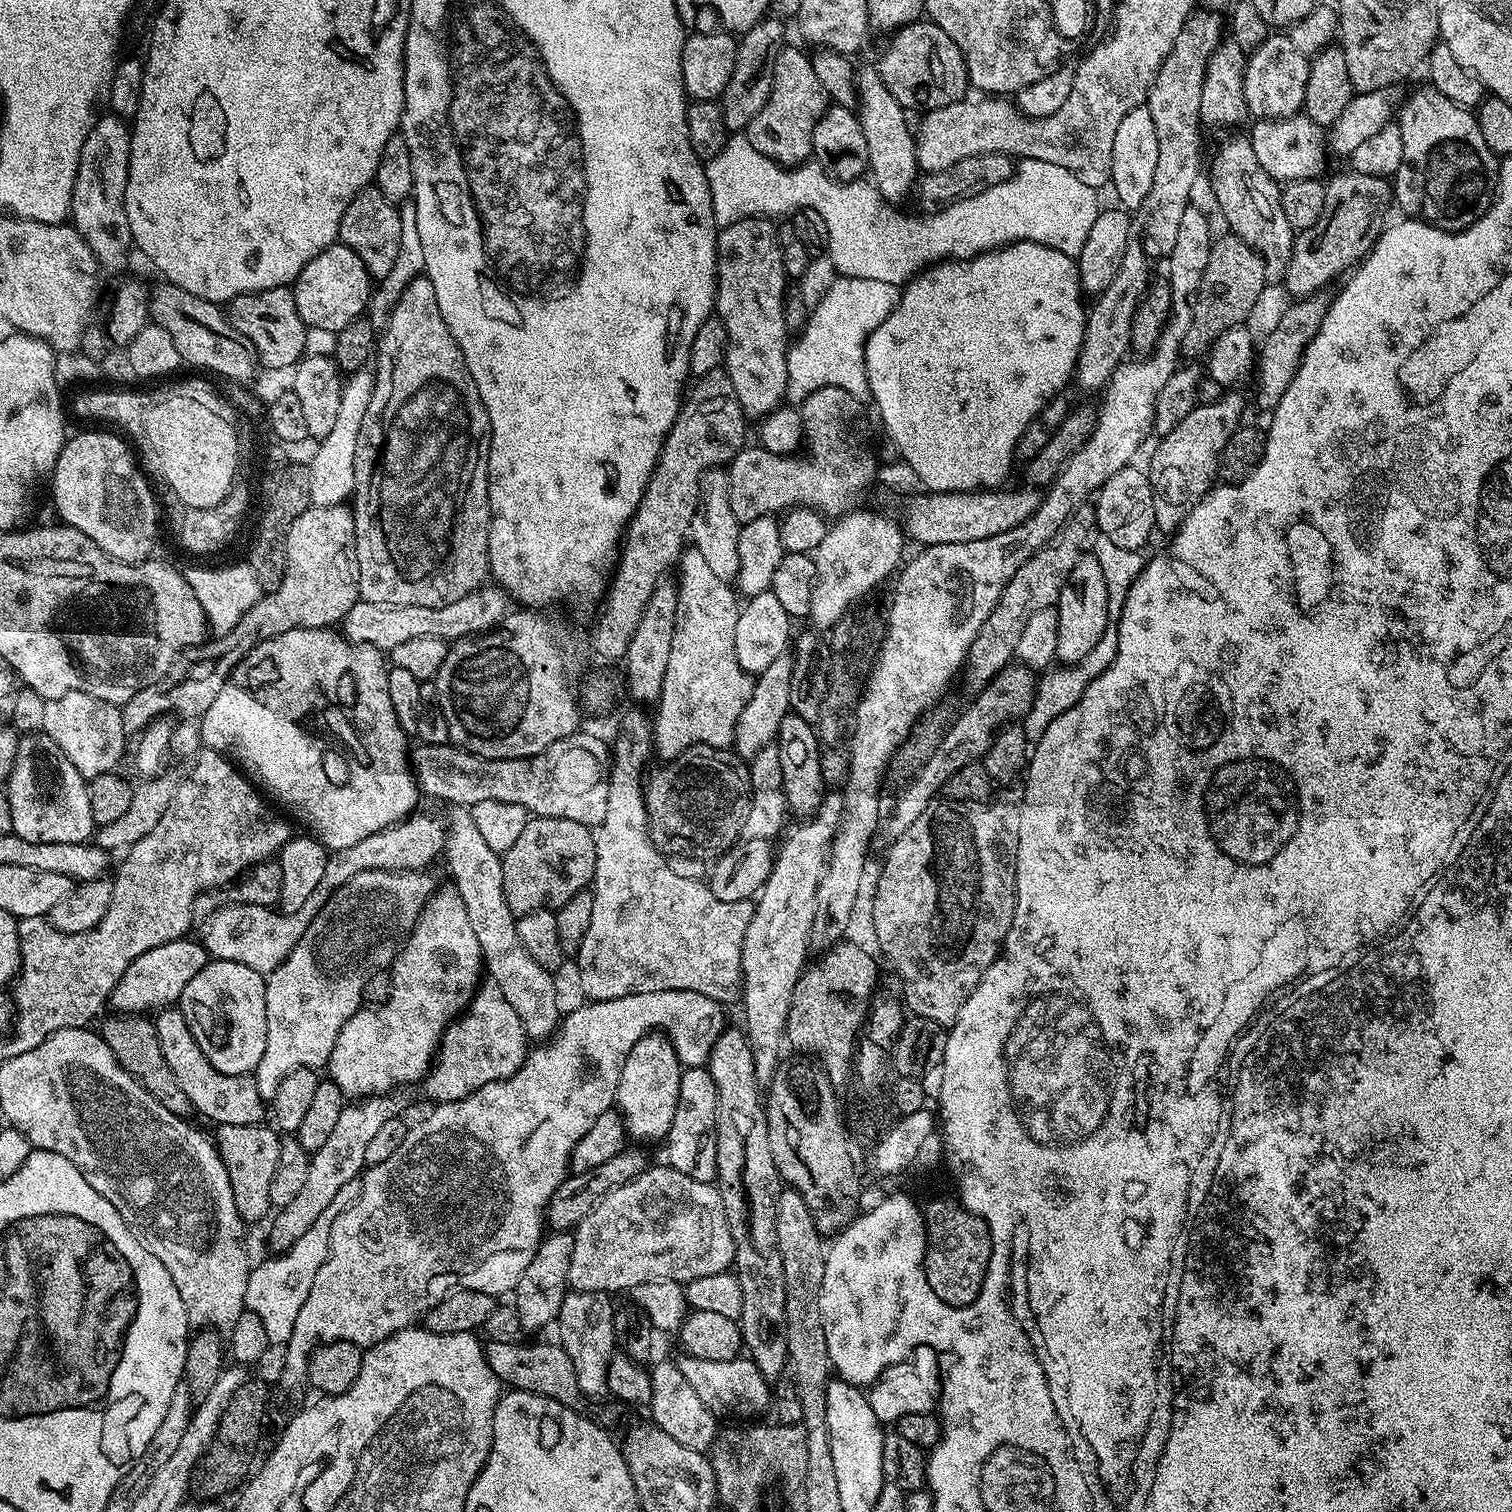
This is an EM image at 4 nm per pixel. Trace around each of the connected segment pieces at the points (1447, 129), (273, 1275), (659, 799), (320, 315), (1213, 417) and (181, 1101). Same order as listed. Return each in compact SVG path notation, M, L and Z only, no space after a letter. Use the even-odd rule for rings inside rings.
M1436 88L1408 92L1398 108L1402 162L1394 177L1394 204L1408 218L1419 217L1447 232L1468 228L1492 204L1498 158L1482 139L1475 115Z
M355 1179L346 1182L342 1190L338 1190L334 1202L322 1210L322 1218L298 1238L298 1242L286 1252L273 1255L273 1260L264 1260L260 1265L253 1267L248 1273L246 1282L246 1298L244 1306L247 1311L257 1315L262 1320L263 1329L266 1330L266 1338L271 1345L283 1346L294 1334L294 1322L302 1311L306 1297L310 1294L310 1286L314 1282L318 1270L322 1270L322 1262L326 1262L330 1250L330 1230L332 1222L338 1214L342 1214L355 1202L360 1193L360 1180Z
M695 744L667 761L656 773L647 777L644 784L644 805L648 811L648 834L655 846L665 856L693 856L707 861L733 847L738 836L738 825L750 803L750 784L745 773L728 761L727 751L711 748L709 744Z
M337 242L306 262L291 285L291 290L294 306L298 306L298 314L304 325L309 329L317 328L320 332L335 334L365 315L370 295L370 277L366 266L362 266L362 258L358 258L358 254L354 254L354 250L345 244Z
M1230 392L1213 405L1196 404L1174 430L1159 437L1160 445L1153 450L1152 461L1146 464L1154 494L1156 528L1159 531L1175 533L1190 510L1194 510L1196 503L1212 491L1220 454L1227 440L1241 427L1243 420L1240 419L1244 416L1243 394Z
M112 1014L104 1025L99 1026L98 1033L121 1066L153 1098L162 1102L162 1106L166 1106L166 1110L170 1110L170 1114L185 1118L193 1115L194 1109L190 1098L186 1098L182 1086L178 1086L178 1082L174 1082L174 1074L170 1074L170 1066L166 1066L166 1058L162 1058L162 1048L158 1046L156 1026L151 1019L140 1014Z

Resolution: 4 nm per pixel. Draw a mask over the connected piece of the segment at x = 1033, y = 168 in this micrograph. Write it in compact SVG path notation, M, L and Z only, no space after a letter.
M744 134L729 135L722 150L718 150L718 154L707 161L704 173L710 186L710 202L717 229L730 226L746 216L787 217L798 208L809 208L822 217L822 222L826 222L826 252L827 255L832 255L832 264L840 276L872 278L897 286L907 284L916 273L933 264L947 260L969 260L971 256L990 252L994 248L1003 248L1018 240L1050 246L1075 258L1082 250L1082 242L1086 242L1090 234L1090 226L1094 226L1094 218L1098 218L1102 210L1102 203L1096 197L1099 196L1097 189L1086 186L1086 182L1078 182L1078 178L1074 178L1074 174L1070 174L1066 166L1054 166L1054 162L1037 160L1020 160L1015 165L1012 176L998 186L990 186L973 196L963 196L943 208L919 214L920 216L894 212L893 205L884 200L876 185L867 179L832 180L815 162L795 166L776 164L766 158L766 154L758 154L758 150L750 146L747 135Z

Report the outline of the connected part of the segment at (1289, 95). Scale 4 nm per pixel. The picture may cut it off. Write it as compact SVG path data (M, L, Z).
M1269 34L1250 52L1244 71L1244 97L1249 113L1253 117L1266 119L1279 119L1299 113L1306 98L1309 63L1306 53L1294 46L1291 35Z

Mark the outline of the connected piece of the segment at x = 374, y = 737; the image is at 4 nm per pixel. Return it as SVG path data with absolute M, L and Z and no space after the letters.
M331 627L295 628L254 646L254 650L250 650L250 654L246 654L242 662L238 662L230 678L226 678L222 690L218 690L218 698L210 702L210 710L206 710L198 720L201 745L209 752L225 756L252 781L253 785L263 789L273 801L276 799L278 803L285 804L329 853L346 850L346 846L354 846L354 842L362 842L362 838L370 838L370 834L378 834L378 830L389 828L391 824L397 824L400 820L407 820L417 811L416 796L418 797L416 778L410 767L409 737L401 728L393 707L390 706L389 665L386 663L385 653L369 644L353 642L339 635L336 637L332 632L335 631Z

